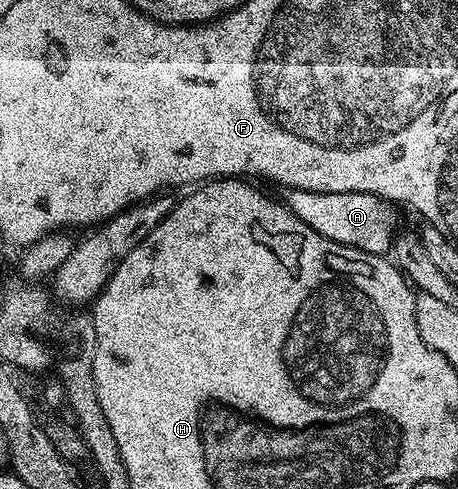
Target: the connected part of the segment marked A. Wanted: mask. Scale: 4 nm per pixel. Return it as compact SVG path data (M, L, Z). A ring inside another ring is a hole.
M289 189L284 196L284 203L292 214L324 238L376 256L383 256L391 250L396 228L392 223L391 208L383 198L364 192L314 192L301 189Z

